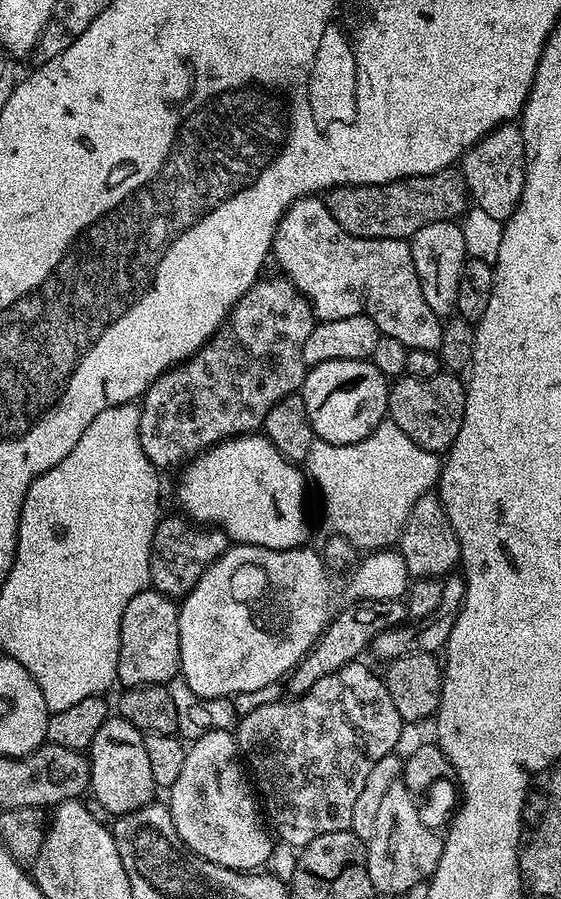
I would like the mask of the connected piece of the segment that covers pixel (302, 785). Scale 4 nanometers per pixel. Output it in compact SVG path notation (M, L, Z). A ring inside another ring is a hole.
M353 662L342 666L338 670L334 670L334 674L326 674L326 678L318 678L318 682L314 682L314 686L310 686L310 690L306 690L300 696L292 696L288 700L272 700L269 704L260 704L257 708L252 708L248 713L239 717L238 723L234 729L234 735L238 745L238 751L246 761L247 767L252 767L251 775L256 775L255 783L258 785L258 796L262 801L263 811L266 813L267 819L270 821L270 828L277 837L281 836L288 844L293 844L296 850L305 848L310 842L314 842L314 838L318 838L322 834L334 834L335 832L347 832L351 829L352 823L350 817L354 814L354 801L358 798L358 793L362 791L362 786L369 776L370 770L374 770L374 766L382 758L393 755L397 751L396 743L400 740L406 728L406 721L398 714L398 709L394 706L394 698L390 698L390 690L384 685L383 679L379 675L375 676L370 669L364 665L364 662Z

